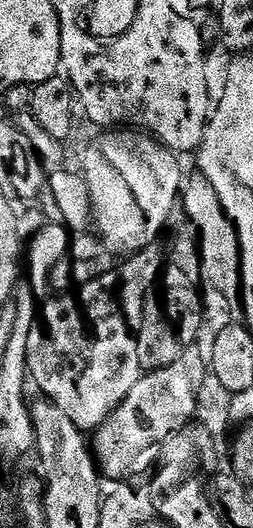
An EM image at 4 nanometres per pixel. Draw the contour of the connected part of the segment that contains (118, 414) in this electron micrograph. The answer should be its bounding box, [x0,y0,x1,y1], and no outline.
[90,347,210,483]

